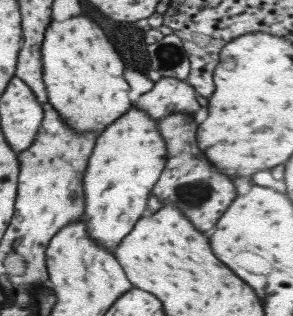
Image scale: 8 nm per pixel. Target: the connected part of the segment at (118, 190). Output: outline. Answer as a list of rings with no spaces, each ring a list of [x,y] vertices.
[[[131,105],[123,117],[117,117],[113,125],[107,125],[95,138],[93,149],[89,154],[82,186],[84,193],[84,210],[81,220],[85,222],[86,232],[90,238],[102,248],[111,253],[116,245],[131,231],[135,221],[143,215],[145,201],[149,197],[151,187],[155,185],[163,165],[165,165],[165,143],[159,130],[155,129],[156,122],[147,112]]]

